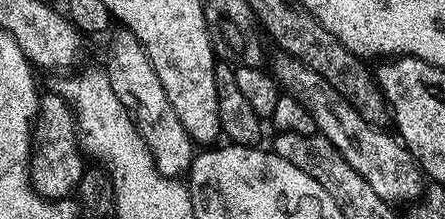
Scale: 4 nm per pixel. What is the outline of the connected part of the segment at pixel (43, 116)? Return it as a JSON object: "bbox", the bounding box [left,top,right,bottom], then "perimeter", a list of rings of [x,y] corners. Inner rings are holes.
{"bbox":[30,93,84,198],"perimeter":[[[61,93],[41,95],[32,138],[36,149],[30,156],[30,184],[41,198],[70,198],[75,193],[84,171],[83,151],[80,149],[76,119]]]}

